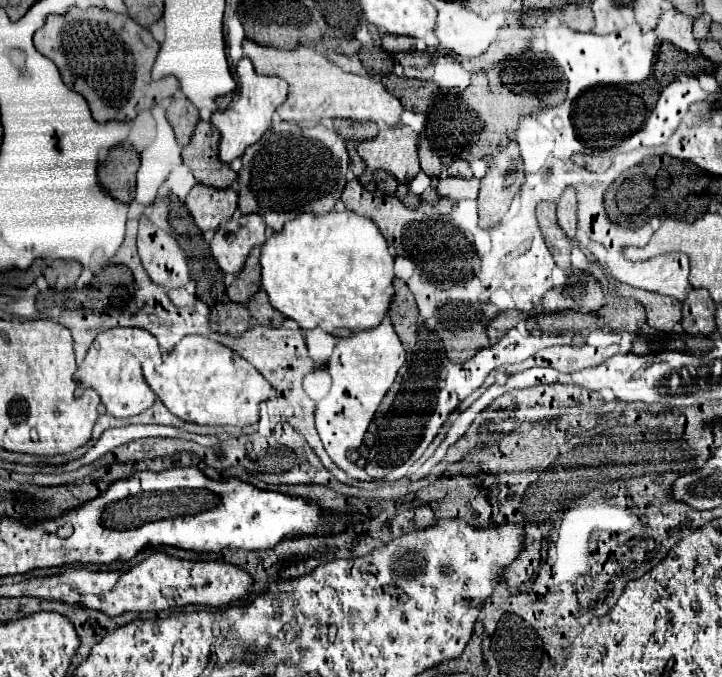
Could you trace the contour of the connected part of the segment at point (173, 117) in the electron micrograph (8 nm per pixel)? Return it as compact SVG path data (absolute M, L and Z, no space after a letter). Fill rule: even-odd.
M172 98L168 110L166 110L168 122L176 134L176 140L180 146L186 146L194 134L194 128L200 120L198 108L188 102L186 98Z

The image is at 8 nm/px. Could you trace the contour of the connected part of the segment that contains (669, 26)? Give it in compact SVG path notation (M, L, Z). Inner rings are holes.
M678 10L662 12L660 22L656 26L656 34L658 38L672 42L684 52L690 52L690 54L698 52L698 42L692 36L692 20Z

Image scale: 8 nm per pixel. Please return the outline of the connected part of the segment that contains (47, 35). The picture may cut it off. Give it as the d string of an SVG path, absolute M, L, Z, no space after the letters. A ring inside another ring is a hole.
M70 8L66 16L48 16L46 26L34 34L34 46L58 66L64 84L86 98L96 122L134 120L140 110L154 108L180 88L176 78L158 82L150 78L160 44L150 30L126 14L100 8Z

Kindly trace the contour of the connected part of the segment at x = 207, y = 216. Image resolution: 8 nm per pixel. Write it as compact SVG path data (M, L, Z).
M196 184L186 198L186 206L202 232L216 232L228 222L238 208L238 194L232 188L216 190L204 184Z

